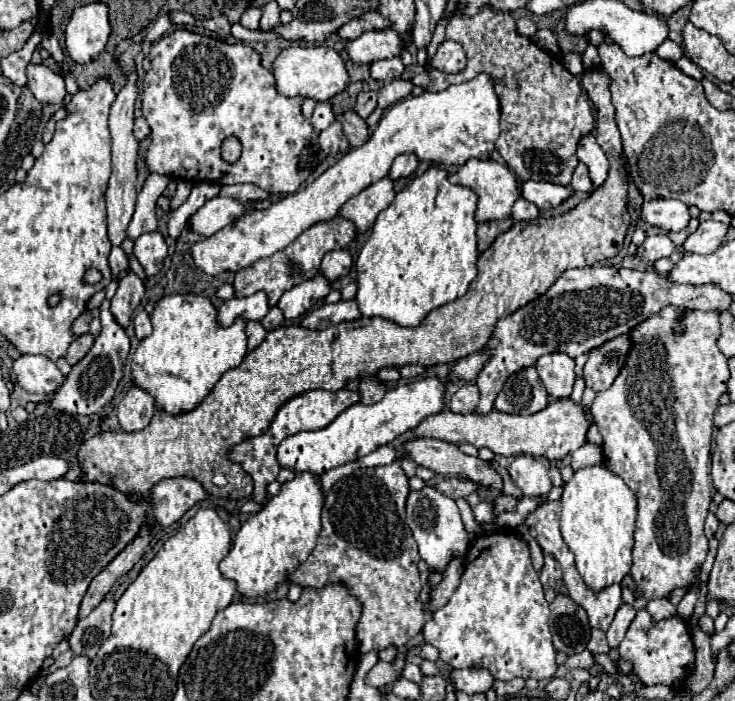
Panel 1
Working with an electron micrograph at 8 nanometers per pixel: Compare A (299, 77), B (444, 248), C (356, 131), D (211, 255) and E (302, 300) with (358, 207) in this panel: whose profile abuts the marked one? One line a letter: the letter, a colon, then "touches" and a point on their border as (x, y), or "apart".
A: apart
B: touches (382, 210)
C: apart
D: touches (359, 192)
E: apart

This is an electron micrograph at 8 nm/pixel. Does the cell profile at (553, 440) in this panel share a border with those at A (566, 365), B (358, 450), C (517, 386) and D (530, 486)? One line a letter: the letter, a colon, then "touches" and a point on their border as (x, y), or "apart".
A: touches (559, 398)
B: touches (425, 418)
C: touches (522, 414)
D: touches (533, 456)

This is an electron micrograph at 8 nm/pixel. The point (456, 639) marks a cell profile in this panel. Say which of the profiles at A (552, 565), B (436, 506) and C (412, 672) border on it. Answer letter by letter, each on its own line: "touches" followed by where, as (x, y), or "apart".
A: touches (542, 589)
B: touches (469, 546)
C: apart

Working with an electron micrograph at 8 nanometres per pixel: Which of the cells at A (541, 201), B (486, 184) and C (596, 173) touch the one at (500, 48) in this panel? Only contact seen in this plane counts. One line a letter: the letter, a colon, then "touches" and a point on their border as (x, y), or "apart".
A: touches (545, 181)
B: touches (509, 168)
C: touches (577, 144)

